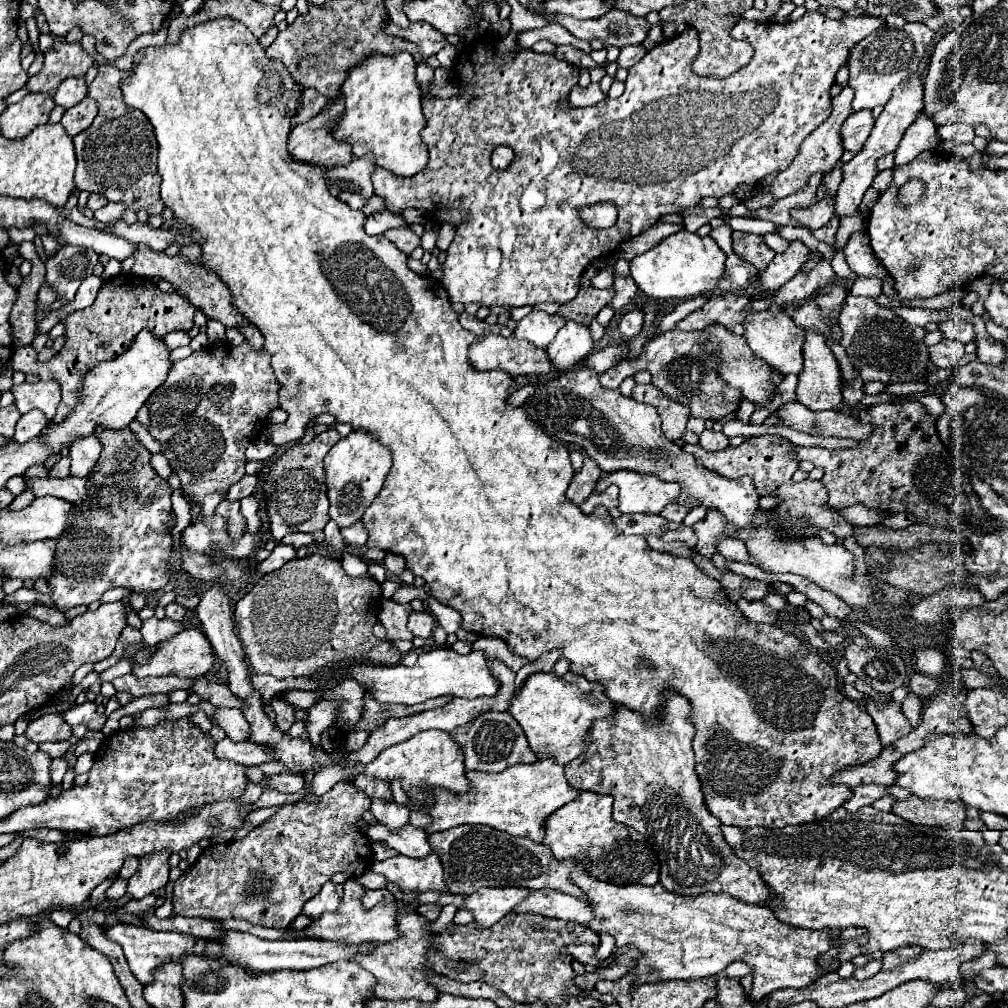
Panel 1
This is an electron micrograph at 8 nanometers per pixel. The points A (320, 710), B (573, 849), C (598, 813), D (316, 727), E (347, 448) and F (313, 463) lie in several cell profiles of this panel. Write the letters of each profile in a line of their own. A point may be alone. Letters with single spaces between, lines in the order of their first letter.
A D
B C
E
F

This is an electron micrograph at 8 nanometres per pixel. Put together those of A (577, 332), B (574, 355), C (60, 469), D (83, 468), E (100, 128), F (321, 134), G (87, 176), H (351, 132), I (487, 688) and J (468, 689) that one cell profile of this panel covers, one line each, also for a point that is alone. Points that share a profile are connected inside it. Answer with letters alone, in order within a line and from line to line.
A B
C
D
E G
F
H
I J

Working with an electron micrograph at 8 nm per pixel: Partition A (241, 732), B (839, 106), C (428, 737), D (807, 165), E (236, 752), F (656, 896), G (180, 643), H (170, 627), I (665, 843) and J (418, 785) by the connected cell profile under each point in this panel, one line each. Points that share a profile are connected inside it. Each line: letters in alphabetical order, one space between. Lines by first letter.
A
B D
C J
E
F
G
H
I

